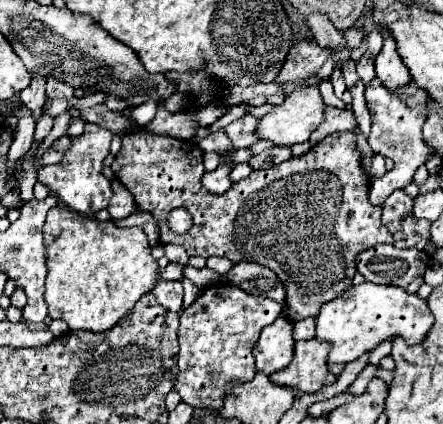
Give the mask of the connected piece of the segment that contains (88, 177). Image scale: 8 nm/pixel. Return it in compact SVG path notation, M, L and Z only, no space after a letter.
M85 124L84 131L79 138L73 138L73 144L69 148L69 156L61 164L55 166L43 166L39 170L39 182L49 186L67 208L83 214L83 216L95 216L97 210L107 208L113 188L111 182L101 174L103 158L110 153L110 144L114 134L97 126L96 124Z

